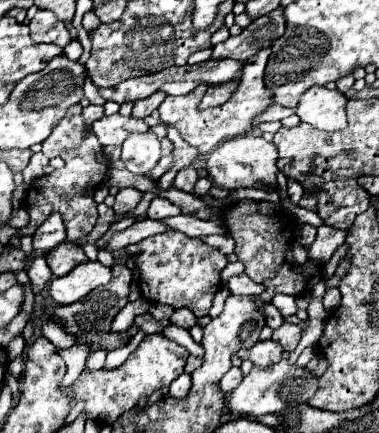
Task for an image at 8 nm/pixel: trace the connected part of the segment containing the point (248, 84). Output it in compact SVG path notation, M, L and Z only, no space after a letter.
M261 49L257 55L253 55L251 59L245 61L245 69L243 69L243 81L239 83L237 91L233 93L233 97L215 109L205 109L205 111L197 111L197 105L201 103L207 87L199 85L191 95L185 97L167 97L161 105L159 105L159 113L161 113L161 121L173 125L181 137L199 149L201 155L211 153L219 143L237 137L237 135L245 135L251 131L251 123L253 119L265 111L265 107L271 105L271 91L265 87L263 83L263 71L267 65L267 59L271 55L271 49Z

